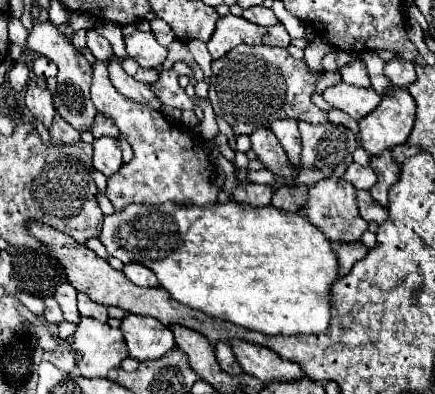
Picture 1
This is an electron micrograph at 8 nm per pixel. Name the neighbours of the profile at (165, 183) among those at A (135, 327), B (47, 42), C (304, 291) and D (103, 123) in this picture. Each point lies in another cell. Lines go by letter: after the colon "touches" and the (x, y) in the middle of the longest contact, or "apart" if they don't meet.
A: apart
B: touches (89, 91)
C: touches (166, 202)
D: touches (112, 119)

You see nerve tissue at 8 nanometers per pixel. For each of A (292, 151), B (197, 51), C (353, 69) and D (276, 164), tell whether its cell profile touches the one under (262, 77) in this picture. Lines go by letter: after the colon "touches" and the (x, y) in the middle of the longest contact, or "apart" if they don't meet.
A: touches (282, 119)
B: touches (210, 67)
C: apart
D: touches (259, 128)

